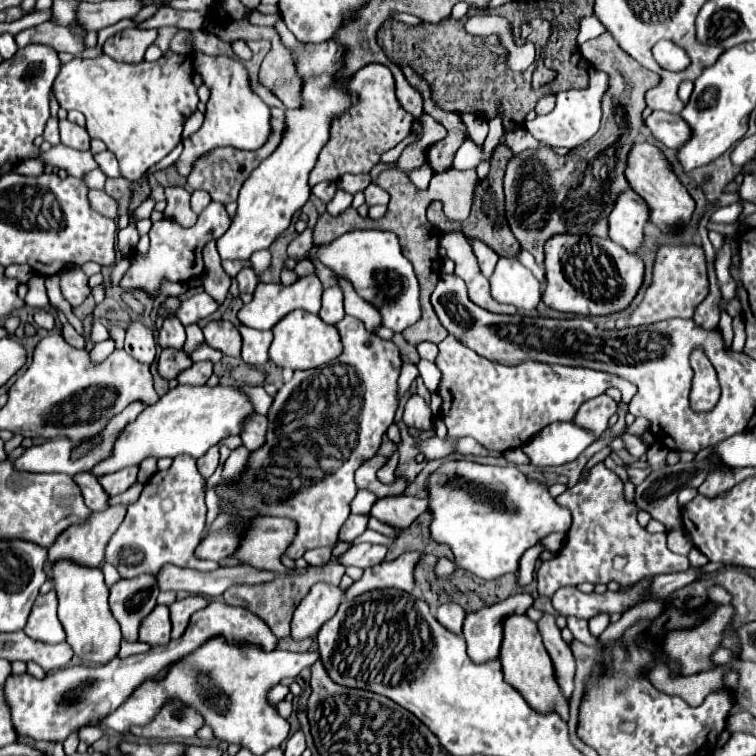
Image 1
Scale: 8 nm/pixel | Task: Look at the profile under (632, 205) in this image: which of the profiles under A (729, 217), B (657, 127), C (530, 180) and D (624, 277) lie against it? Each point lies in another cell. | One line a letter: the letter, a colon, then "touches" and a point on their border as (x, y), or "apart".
A: apart
B: apart
C: touches (611, 211)
D: touches (621, 246)

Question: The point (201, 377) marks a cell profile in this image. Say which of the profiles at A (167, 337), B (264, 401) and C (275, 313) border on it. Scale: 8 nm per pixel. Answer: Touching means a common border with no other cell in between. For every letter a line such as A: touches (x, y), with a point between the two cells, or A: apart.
A: apart
B: apart
C: apart

